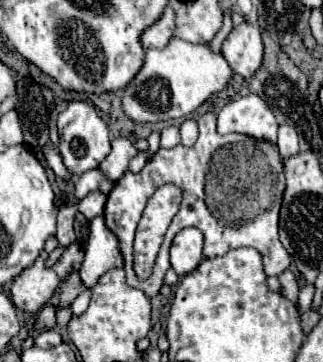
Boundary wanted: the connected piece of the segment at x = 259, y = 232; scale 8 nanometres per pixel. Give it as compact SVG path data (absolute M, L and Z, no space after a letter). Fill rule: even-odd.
M204 113L198 119L198 129L200 129L198 141L192 147L176 145L172 149L160 149L140 173L126 171L122 179L116 181L114 189L108 195L108 209L104 209L104 219L106 219L108 229L114 231L120 239L126 281L132 287L144 291L148 297L156 295L158 289L162 287L164 273L171 267L169 250L172 237L184 227L196 227L204 233L204 257L220 257L220 255L226 255L230 249L252 247L260 251L266 275L280 275L290 265L290 255L278 239L278 211L280 211L282 191L284 191L284 169L282 169L278 147L268 141L258 141L254 137L246 137L240 133L218 135L214 113ZM208 159L212 159L210 165L208 165ZM248 171L250 171L250 181L248 181ZM204 179L206 179L208 205L204 203ZM166 183L180 187L184 193L184 199L182 199L178 215L174 217L174 223L170 223L166 231L164 243L152 267L152 275L148 279L138 279L132 267L134 265L134 255L132 255L134 233L142 217L142 211L146 207L146 201L152 197L154 189ZM220 219L228 223L220 223Z

